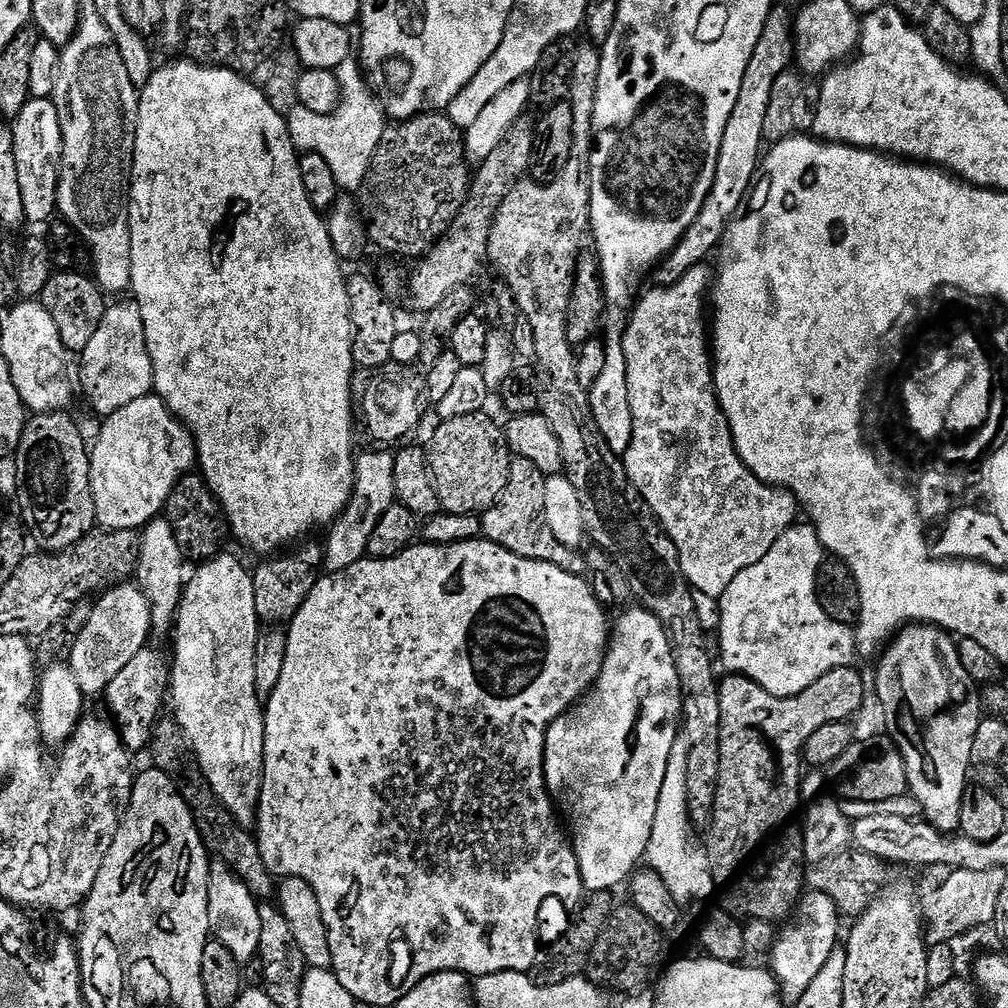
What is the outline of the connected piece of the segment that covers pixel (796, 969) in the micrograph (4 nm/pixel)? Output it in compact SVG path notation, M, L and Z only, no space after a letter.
M808 890L801 895L794 915L779 929L776 945L770 953L772 959L770 971L776 977L787 999L789 996L789 1001L799 1000L827 966L832 952L838 948L836 939L840 936L840 922L842 915L835 902L824 893Z

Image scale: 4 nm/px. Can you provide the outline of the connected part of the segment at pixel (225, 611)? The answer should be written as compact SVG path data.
M221 554L213 556L211 560L205 560L199 565L196 573L187 577L184 594L180 598L180 611L176 614L174 625L174 637L176 636L176 657L170 660L171 683L170 683L170 706L174 713L176 724L184 733L184 739L196 751L196 760L200 763L200 772L204 775L203 783L210 789L211 795L219 800L225 810L236 820L236 823L249 830L255 829L258 824L258 813L260 811L260 791L264 785L264 708L262 701L255 692L254 664L255 664L255 644L262 627L262 621L256 613L256 603L254 602L254 582L252 572L244 569L244 564L240 560L235 560L232 556Z

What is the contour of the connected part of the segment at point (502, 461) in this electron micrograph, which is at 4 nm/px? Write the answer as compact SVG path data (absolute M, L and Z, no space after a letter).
M487 411L462 414L458 417L441 419L440 425L432 432L432 441L426 445L427 463L434 477L436 493L440 495L440 506L445 512L458 514L483 514L496 505L496 500L506 490L508 479L512 477L513 455L508 448L508 438L503 427L500 428L487 416Z

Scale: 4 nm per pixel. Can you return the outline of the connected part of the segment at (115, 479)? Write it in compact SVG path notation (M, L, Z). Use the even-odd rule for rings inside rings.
M154 392L122 406L122 410L114 410L114 414L103 417L101 424L96 445L90 448L96 523L110 532L143 529L163 513L180 477L197 467L196 439Z

